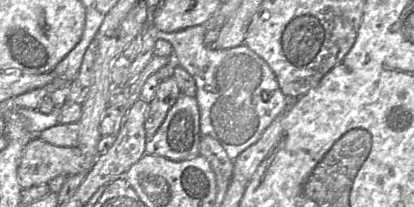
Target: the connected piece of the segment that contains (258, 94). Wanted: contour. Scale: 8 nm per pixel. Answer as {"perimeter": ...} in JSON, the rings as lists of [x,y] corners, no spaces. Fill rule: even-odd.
{"perimeter":[[[203,24],[172,33],[150,28],[156,40],[163,39],[172,45],[176,64],[183,67],[196,82],[201,136],[216,139],[231,161],[253,145],[274,119],[289,108],[290,99],[282,93],[273,71],[247,45],[208,49],[204,45],[208,30]]]}

